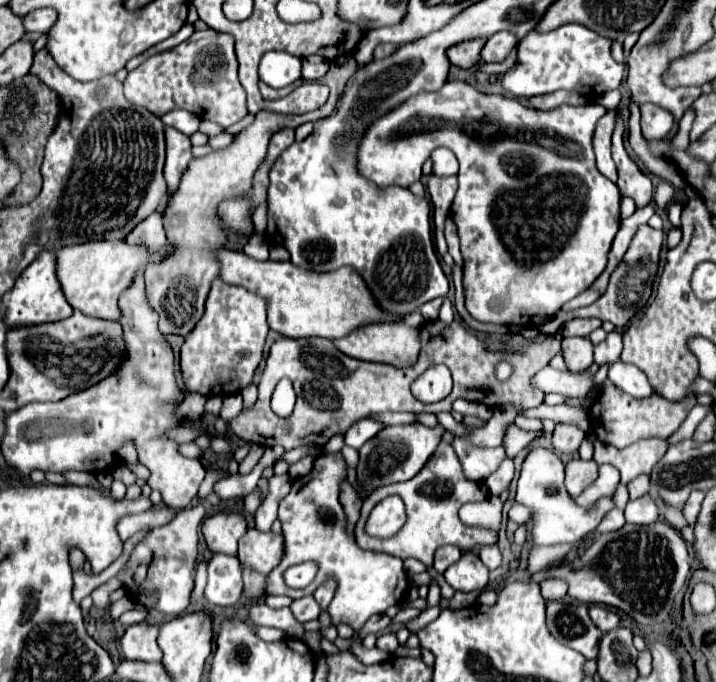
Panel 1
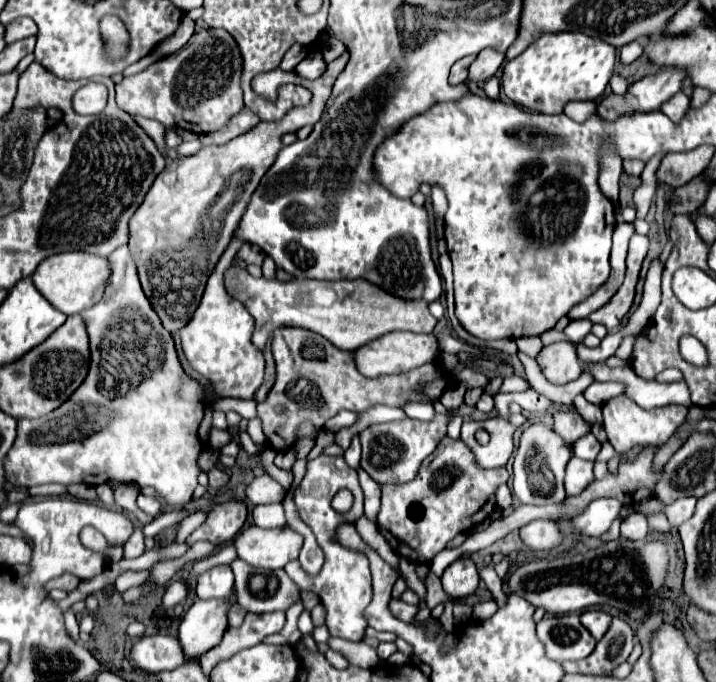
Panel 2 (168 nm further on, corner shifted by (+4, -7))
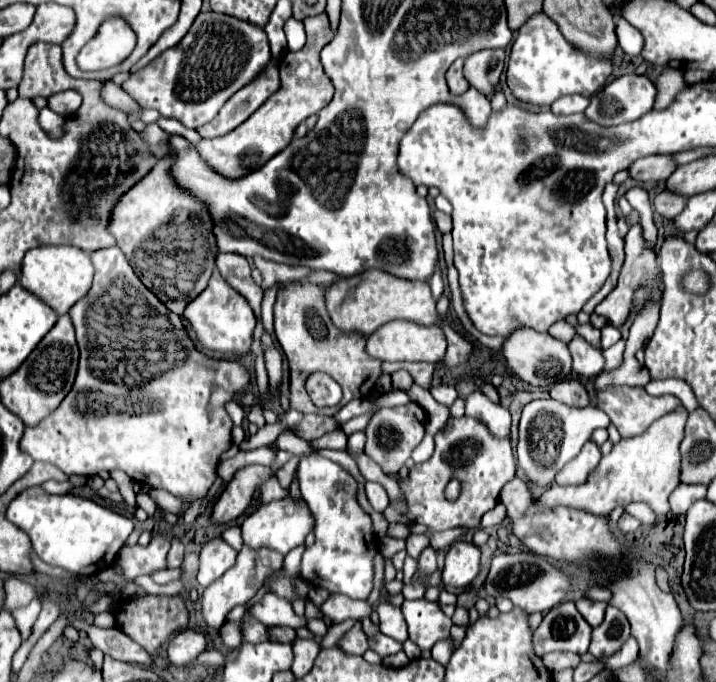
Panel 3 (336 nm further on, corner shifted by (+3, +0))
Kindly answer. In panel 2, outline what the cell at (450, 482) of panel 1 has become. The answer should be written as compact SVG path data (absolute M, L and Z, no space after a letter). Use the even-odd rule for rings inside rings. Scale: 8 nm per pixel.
M444 437L436 451L424 459L420 475L400 485L380 485L382 505L376 517L378 531L384 535L392 551L410 561L428 563L458 533L482 523L496 509L494 489L508 481L504 467L496 471L480 471L474 465L472 451L460 439Z

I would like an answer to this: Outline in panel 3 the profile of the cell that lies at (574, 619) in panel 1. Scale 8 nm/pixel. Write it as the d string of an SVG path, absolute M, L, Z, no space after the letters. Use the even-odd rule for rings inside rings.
M563 602L551 608L541 626L533 634L533 648L537 656L545 656L555 650L569 650L585 654L591 642L591 626L577 612L575 602Z

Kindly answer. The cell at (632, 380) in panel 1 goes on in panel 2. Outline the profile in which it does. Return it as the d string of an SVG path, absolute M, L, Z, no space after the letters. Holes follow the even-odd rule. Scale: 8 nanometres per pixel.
M584 365L586 371L594 375L596 381L616 381L624 385L624 395L636 401L642 409L656 409L672 403L680 403L690 407L690 389L684 381L678 383L658 383L640 379L630 367L606 367L602 365Z

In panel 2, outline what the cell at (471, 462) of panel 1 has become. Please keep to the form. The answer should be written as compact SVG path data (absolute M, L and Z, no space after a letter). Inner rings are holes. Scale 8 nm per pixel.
M494 417L486 421L466 421L462 425L462 441L474 453L480 469L504 467L514 451L516 427Z

